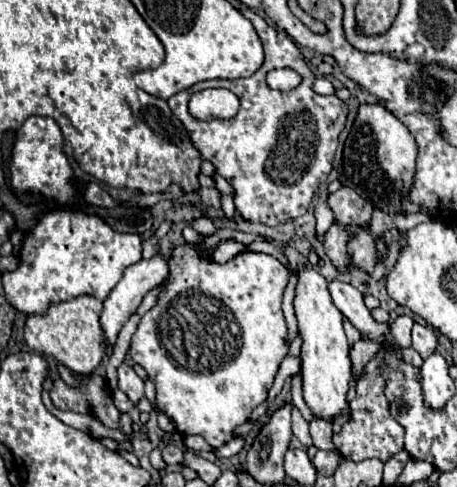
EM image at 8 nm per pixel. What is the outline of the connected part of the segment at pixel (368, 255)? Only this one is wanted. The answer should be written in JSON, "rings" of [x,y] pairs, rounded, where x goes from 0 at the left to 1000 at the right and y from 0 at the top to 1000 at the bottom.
{"rings":[[[790,472],[772,485],[768,501],[764,505],[764,517],[768,517],[768,530],[777,534],[777,546],[786,546],[790,554],[799,554],[803,563],[816,559],[816,546],[825,538],[834,538],[825,526],[821,526],[821,493],[812,485],[807,472]]]}

